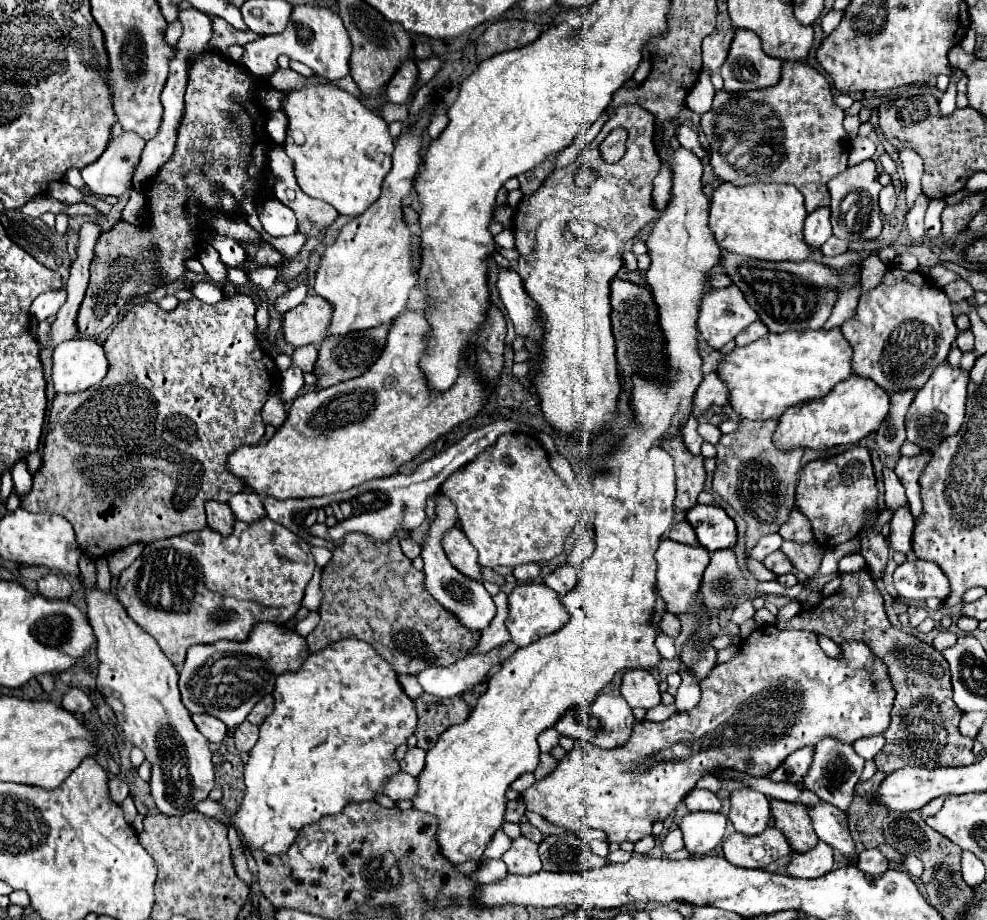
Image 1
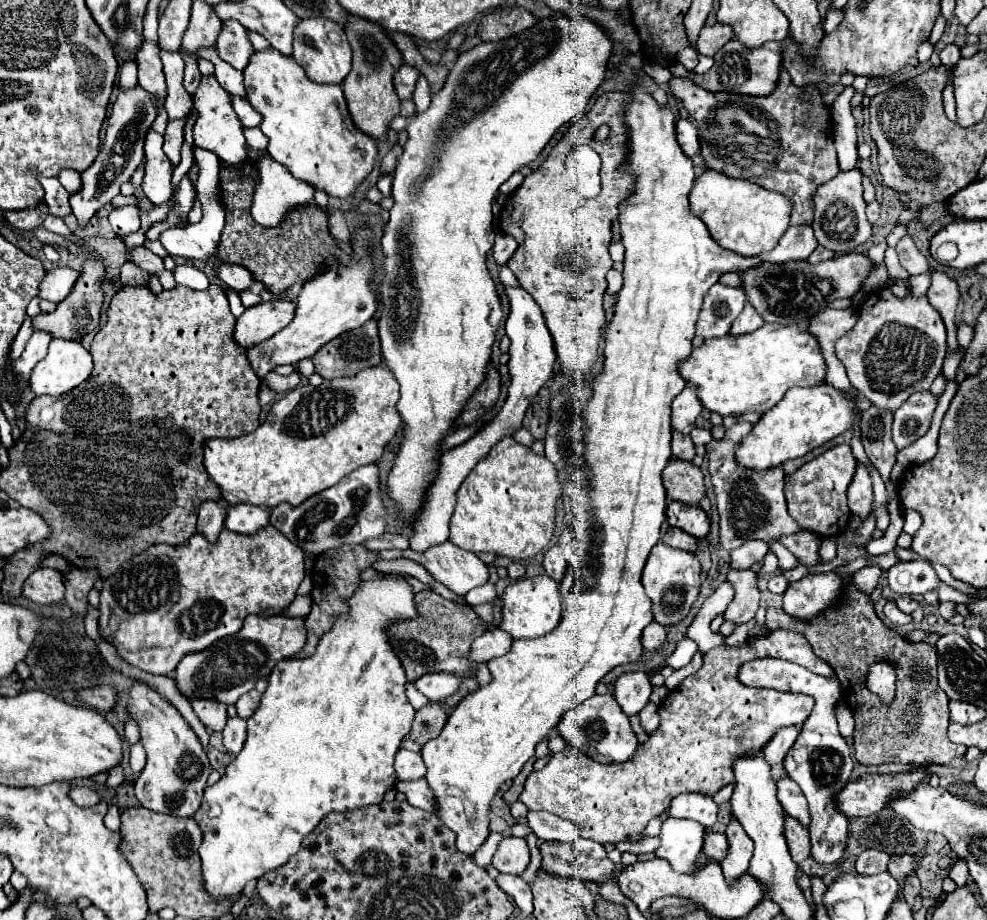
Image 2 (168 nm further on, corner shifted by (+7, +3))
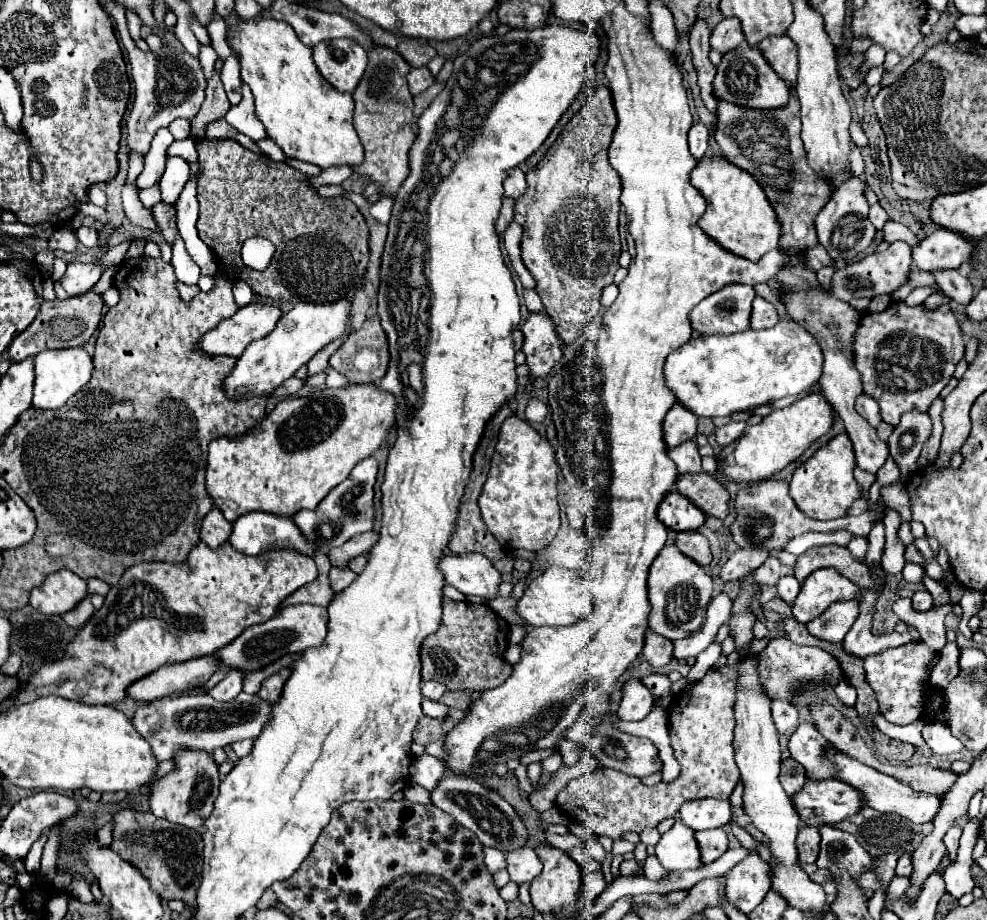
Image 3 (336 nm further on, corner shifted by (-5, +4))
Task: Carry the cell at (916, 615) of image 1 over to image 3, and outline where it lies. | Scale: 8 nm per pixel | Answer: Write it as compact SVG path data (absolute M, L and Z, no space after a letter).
M928 590L914 592L914 596L912 596L912 606L914 606L916 610L920 610L920 612L932 608L932 596L930 596L930 592L928 592Z

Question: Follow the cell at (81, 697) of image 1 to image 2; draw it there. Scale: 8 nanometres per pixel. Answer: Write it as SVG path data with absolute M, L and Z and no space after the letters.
M96 685L90 689L82 689L78 699L96 711L110 711L118 701L118 691L110 685Z

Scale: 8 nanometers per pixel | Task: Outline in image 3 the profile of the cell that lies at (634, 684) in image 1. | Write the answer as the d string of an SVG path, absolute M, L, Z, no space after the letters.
M632 678L622 686L622 702L616 716L620 720L642 720L654 706L652 692L642 684L642 680Z

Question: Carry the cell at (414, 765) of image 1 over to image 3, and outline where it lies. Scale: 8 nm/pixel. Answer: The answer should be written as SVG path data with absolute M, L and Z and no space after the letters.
M420 754L420 756L414 756L412 758L412 764L410 764L410 782L414 784L420 784L424 786L426 790L432 790L438 780L444 776L444 762L430 756L430 754Z

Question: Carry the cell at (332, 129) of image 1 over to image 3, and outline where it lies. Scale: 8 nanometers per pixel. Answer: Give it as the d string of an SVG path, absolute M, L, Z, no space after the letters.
M264 14L256 22L240 20L228 30L228 44L240 56L242 80L250 86L256 102L256 116L266 126L266 134L288 158L298 158L320 168L360 166L364 146L352 126L354 100L348 92L336 92L320 76L312 62L312 50L304 46L296 32Z

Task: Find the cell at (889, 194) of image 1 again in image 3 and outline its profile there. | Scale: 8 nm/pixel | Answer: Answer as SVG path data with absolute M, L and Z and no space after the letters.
M874 204L874 206L870 208L870 220L872 220L872 224L874 224L878 230L882 230L882 226L888 222L888 214L886 214L886 210L884 210L880 204Z

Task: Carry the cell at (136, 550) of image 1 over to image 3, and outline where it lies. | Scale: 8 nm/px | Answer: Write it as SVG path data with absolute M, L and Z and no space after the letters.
M86 596L74 610L70 610L70 612L66 612L62 618L70 624L70 626L74 626L74 628L82 628L90 618L92 618L92 614L94 614L94 604L92 604L92 600L90 600L90 596Z

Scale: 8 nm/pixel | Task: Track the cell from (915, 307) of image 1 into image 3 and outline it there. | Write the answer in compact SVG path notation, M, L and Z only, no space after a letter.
M892 302L884 312L866 314L854 334L854 364L860 372L864 392L880 404L882 420L892 426L896 426L900 422L900 416L908 410L928 410L934 398L948 384L950 376L954 374L954 366L962 356L964 340L948 304L928 310L924 304L908 306L906 302Z

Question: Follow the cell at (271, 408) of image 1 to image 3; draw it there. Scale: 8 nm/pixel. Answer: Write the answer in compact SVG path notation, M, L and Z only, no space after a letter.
M336 340L336 342L332 342L332 344L328 344L326 348L322 348L322 350L306 364L306 368L308 368L308 378L314 376L314 374L318 374L318 372L324 372L324 370L326 370L328 358L332 356L332 352L338 348L340 342L342 342L342 340Z

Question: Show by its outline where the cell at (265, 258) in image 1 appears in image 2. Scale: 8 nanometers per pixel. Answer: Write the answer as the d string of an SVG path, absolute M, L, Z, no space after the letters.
M244 159L238 165L220 161L220 199L226 207L226 225L216 249L216 257L224 263L244 265L256 281L274 297L284 293L290 285L304 285L308 279L332 267L338 257L338 241L328 231L328 213L316 203L300 205L292 209L278 227L262 227L250 215L252 195L260 175L252 159Z

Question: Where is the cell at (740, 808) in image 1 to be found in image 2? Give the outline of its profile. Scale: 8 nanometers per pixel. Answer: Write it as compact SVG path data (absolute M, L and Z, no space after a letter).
M734 817L730 819L730 825L726 829L726 839L728 839L728 855L720 861L720 867L722 867L726 883L732 885L748 869L754 843Z

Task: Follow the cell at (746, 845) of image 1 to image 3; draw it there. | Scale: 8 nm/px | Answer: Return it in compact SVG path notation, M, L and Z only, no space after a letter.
M722 828L696 832L696 840L698 840L704 862L714 862L728 850L728 836Z

